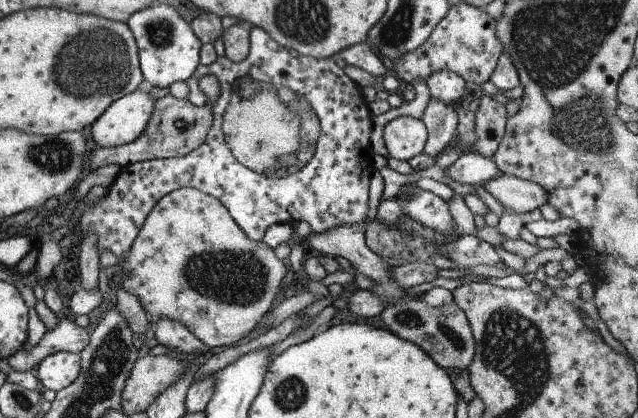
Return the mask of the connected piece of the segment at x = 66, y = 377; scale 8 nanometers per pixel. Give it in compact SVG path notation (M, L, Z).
M57 352L43 358L37 365L40 389L59 391L67 387L80 370L80 356L71 352Z

